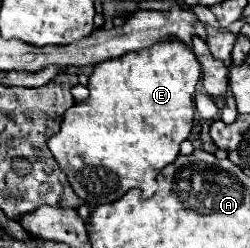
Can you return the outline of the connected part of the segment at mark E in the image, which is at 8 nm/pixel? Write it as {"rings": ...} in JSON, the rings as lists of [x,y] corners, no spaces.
{"rings":[[[176,39],[96,65],[88,83],[88,101],[70,107],[60,131],[48,139],[74,193],[94,205],[112,203],[132,187],[140,187],[144,199],[152,197],[156,173],[178,157],[180,143],[192,131],[192,95],[198,77],[196,55]]]}

